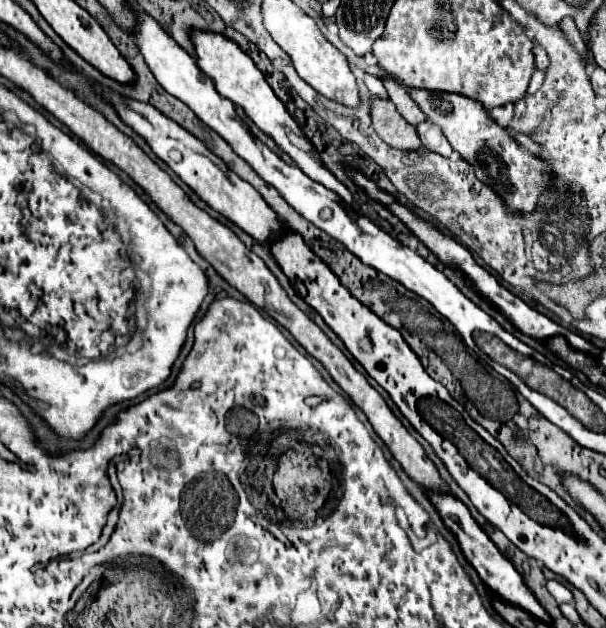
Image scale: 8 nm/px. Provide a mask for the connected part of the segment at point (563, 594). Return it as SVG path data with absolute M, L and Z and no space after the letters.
M547 581L547 589L557 599L557 603L573 603L573 595L571 595L571 591L563 583Z

